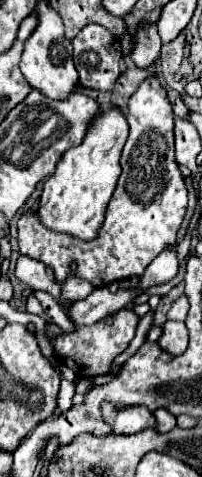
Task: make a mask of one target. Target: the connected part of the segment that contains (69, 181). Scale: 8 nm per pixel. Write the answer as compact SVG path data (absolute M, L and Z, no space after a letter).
M109 108L101 112L95 122L91 122L85 140L67 150L59 160L59 166L53 176L43 184L37 216L41 224L53 232L69 234L79 240L93 240L99 234L99 228L105 220L105 208L117 186L121 166L119 156L129 134L127 120L119 108Z

